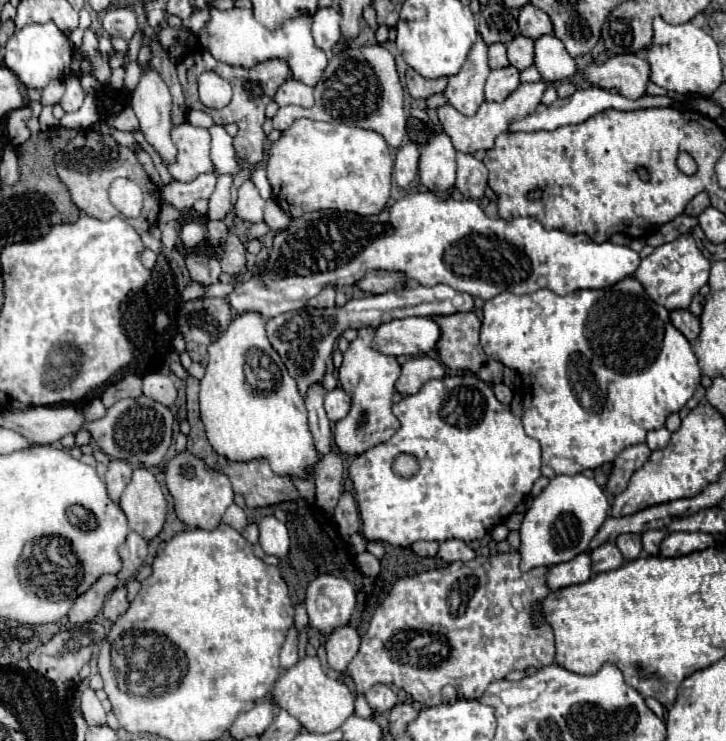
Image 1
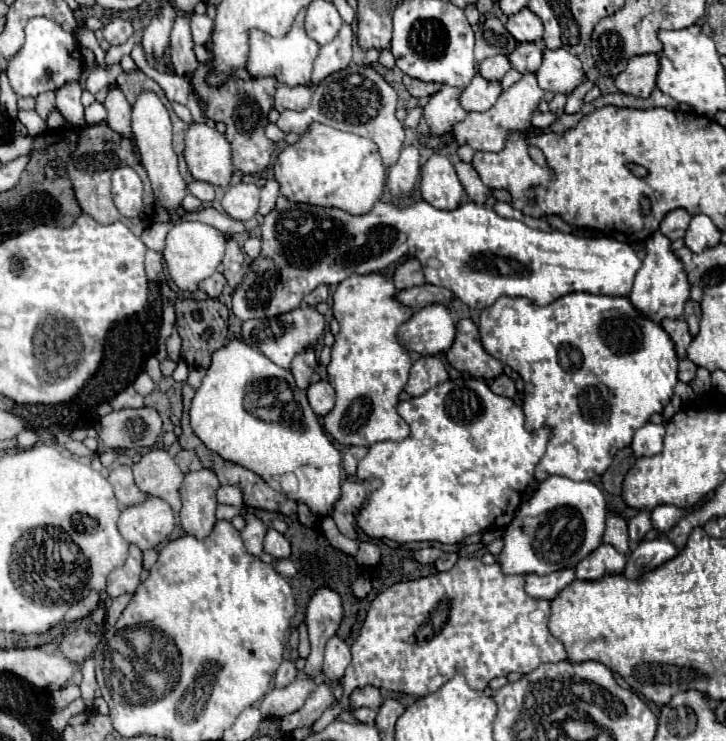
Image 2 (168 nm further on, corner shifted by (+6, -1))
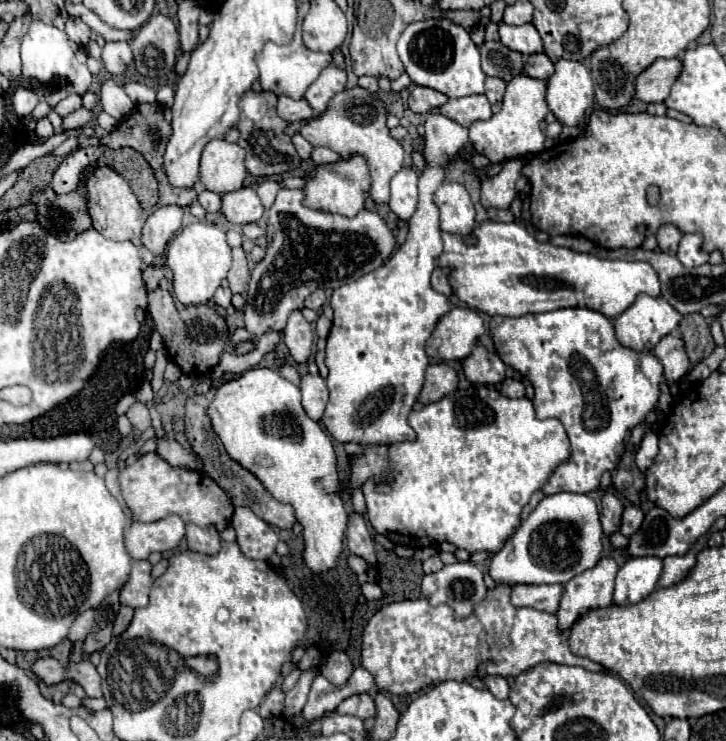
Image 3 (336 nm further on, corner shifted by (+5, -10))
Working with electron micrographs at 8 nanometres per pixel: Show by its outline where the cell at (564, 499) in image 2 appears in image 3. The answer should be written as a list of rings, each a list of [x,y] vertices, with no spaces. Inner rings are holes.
[[[559,492],[553,496],[545,496],[537,508],[527,516],[521,528],[515,532],[505,546],[493,554],[489,564],[489,576],[499,584],[567,584],[573,576],[593,568],[603,552],[603,528],[599,522],[599,508],[593,498],[587,494],[573,494],[573,492]]]

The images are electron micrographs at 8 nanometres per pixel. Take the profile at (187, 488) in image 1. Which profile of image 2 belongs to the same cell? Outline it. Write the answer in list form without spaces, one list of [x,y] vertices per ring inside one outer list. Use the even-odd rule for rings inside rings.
[[[198,469],[184,473],[184,483],[180,487],[182,509],[180,509],[180,523],[186,533],[204,539],[212,533],[216,523],[216,491],[220,483],[216,475],[208,469]]]

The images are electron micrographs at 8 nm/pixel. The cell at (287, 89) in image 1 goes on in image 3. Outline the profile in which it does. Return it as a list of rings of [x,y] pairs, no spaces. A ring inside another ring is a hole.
[[[279,96],[277,114],[279,114],[283,120],[287,120],[287,122],[297,122],[297,120],[303,120],[303,118],[313,116],[313,110],[311,110],[311,106],[307,104],[305,98],[293,100],[293,98],[289,98],[289,96]]]

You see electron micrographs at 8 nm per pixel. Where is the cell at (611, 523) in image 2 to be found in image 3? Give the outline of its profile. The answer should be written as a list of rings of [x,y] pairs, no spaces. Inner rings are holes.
[[[611,492],[603,494],[601,496],[601,524],[603,524],[605,534],[619,530],[621,514],[623,514],[623,502]]]

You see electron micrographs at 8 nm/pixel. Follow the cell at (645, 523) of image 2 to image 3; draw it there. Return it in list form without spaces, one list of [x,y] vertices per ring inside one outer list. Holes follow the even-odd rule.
[[[627,506],[623,510],[623,516],[621,516],[621,526],[619,526],[619,532],[623,536],[631,536],[633,532],[639,530],[643,522],[643,510],[637,508],[637,506]]]

